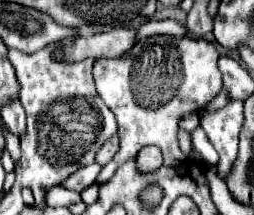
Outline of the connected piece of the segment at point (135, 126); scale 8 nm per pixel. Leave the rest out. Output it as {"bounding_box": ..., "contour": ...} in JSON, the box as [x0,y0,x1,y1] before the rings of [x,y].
{"bounding_box":[95,35,221,181],"contour":[[[163,35],[137,41],[127,55],[117,59],[95,61],[95,87],[107,107],[115,113],[121,139],[115,161],[101,169],[97,181],[109,181],[121,163],[137,159],[137,153],[147,145],[161,147],[165,165],[175,165],[179,159],[185,159],[177,143],[179,119],[185,113],[199,113],[221,91],[217,59],[219,51],[205,39]]]}

